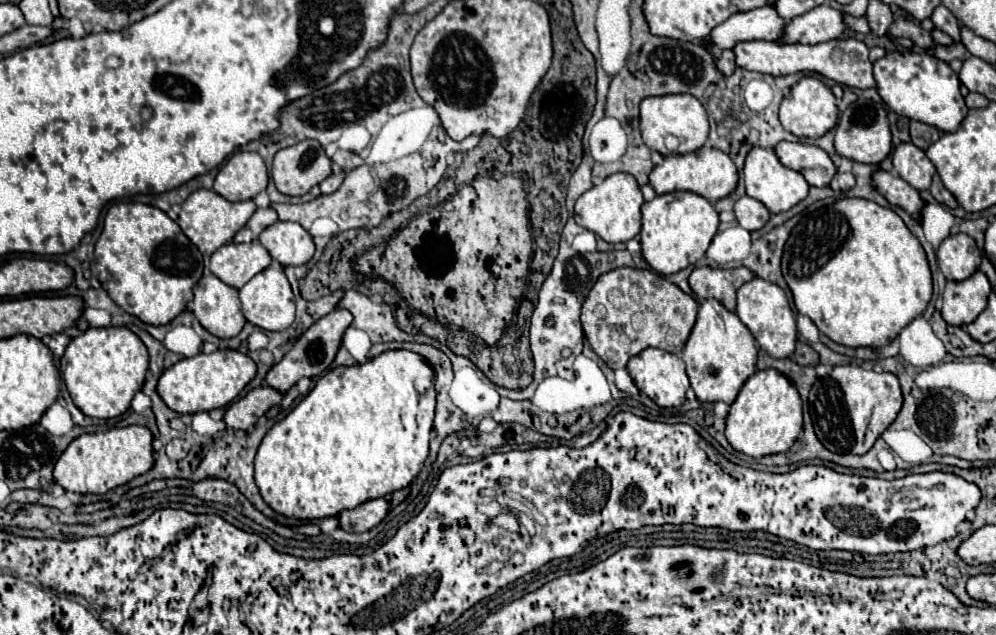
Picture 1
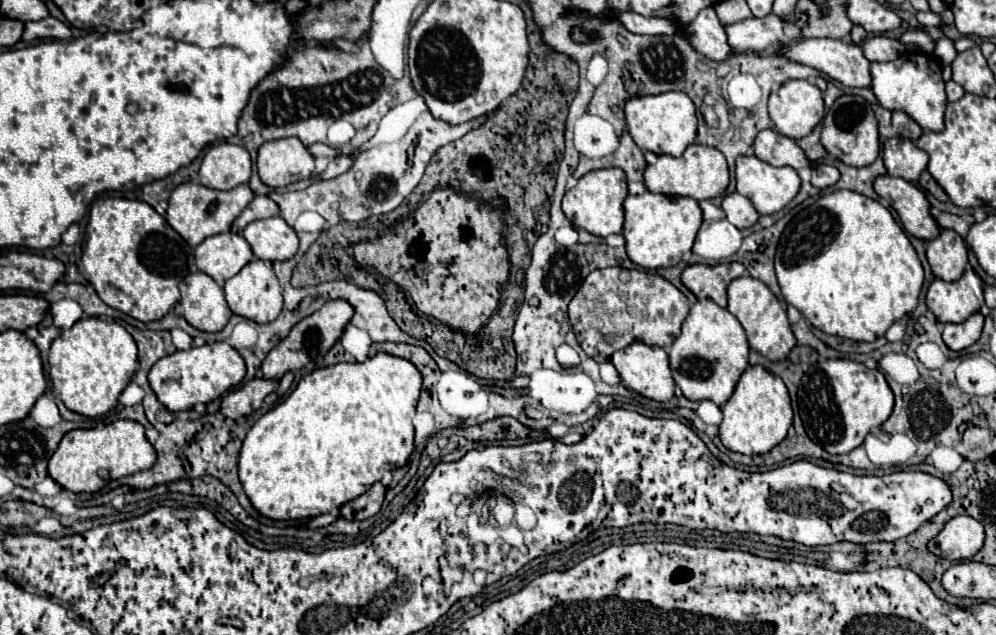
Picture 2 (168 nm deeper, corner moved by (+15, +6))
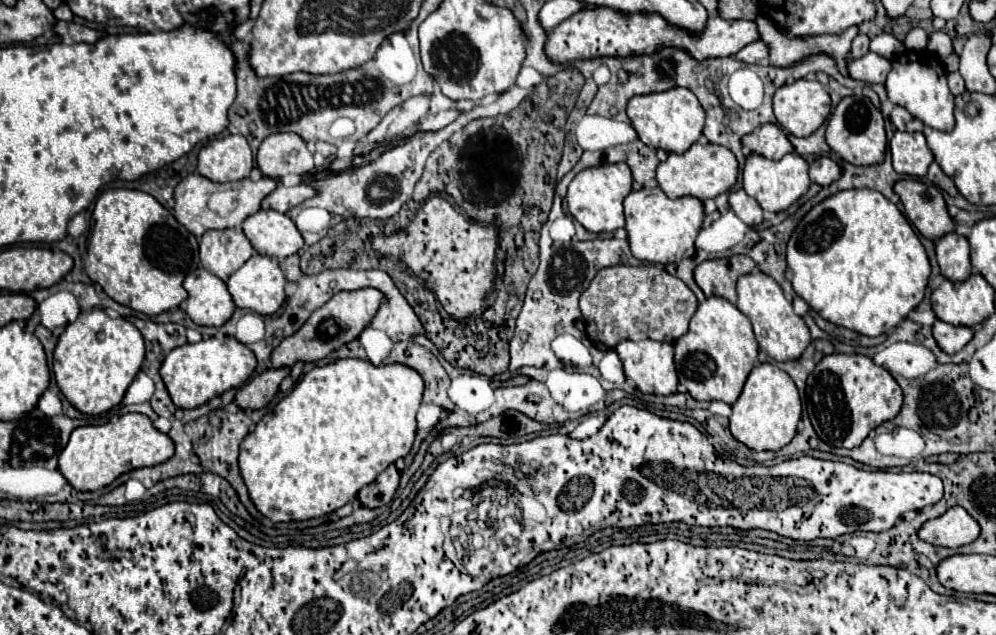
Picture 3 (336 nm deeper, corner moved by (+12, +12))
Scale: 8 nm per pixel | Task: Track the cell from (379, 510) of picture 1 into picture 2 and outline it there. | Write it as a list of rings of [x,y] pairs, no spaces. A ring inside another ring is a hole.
[[[375,483],[367,493],[363,493],[357,499],[345,503],[341,507],[341,517],[347,519],[347,521],[369,519],[381,509],[383,497],[385,497],[385,487],[381,483]]]

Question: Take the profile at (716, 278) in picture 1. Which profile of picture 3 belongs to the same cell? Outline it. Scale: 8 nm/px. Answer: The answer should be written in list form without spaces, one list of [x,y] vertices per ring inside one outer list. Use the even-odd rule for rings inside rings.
[[[734,255],[726,259],[704,261],[696,267],[694,279],[706,297],[722,297],[736,303],[736,279],[754,271],[756,263],[748,255]]]

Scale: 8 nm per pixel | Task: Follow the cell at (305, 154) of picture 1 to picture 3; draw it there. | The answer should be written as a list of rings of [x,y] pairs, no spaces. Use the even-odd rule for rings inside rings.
[[[274,133],[266,137],[256,155],[258,169],[262,175],[280,179],[288,173],[306,175],[314,169],[312,153],[296,133]]]

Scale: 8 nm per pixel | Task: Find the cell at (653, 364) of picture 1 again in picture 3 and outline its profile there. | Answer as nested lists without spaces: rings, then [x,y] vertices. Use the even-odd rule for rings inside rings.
[[[654,339],[644,341],[622,341],[616,347],[620,361],[624,363],[624,373],[628,379],[636,383],[642,393],[656,393],[656,395],[672,395],[678,387],[678,375],[674,365],[674,347],[670,343],[660,343]]]

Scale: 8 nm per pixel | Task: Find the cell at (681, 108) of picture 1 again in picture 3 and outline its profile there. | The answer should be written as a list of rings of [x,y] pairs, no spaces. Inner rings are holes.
[[[674,87],[662,93],[632,97],[628,103],[628,117],[644,145],[664,149],[668,153],[684,153],[700,139],[706,115],[692,91],[684,87]]]

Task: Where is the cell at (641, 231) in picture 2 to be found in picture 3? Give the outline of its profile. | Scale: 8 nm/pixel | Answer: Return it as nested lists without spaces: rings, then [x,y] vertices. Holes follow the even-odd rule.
[[[656,187],[632,191],[624,199],[624,215],[632,255],[640,261],[666,265],[680,261],[690,249],[694,249],[694,239],[704,221],[704,208],[703,202],[696,197],[670,199],[660,187]]]

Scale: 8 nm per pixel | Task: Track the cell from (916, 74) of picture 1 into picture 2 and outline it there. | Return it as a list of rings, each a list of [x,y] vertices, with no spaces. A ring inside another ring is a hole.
[[[903,53],[893,61],[871,63],[871,89],[877,101],[889,111],[903,111],[925,131],[943,131],[943,115],[947,107],[945,83],[939,63],[927,53]]]

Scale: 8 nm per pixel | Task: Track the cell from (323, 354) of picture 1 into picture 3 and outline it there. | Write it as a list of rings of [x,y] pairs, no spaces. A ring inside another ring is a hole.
[[[374,287],[336,293],[324,307],[316,309],[292,337],[286,337],[272,351],[272,367],[292,367],[296,361],[320,361],[330,351],[336,351],[338,347],[358,339],[362,329],[370,325],[372,317],[376,315],[376,311],[384,301],[386,301],[384,293]]]

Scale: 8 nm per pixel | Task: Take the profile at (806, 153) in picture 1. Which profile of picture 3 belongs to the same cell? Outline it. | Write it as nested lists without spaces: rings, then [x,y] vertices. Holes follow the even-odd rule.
[[[772,123],[754,129],[750,135],[744,135],[742,145],[766,159],[782,159],[786,153],[794,151],[792,143],[788,141],[788,133]]]

